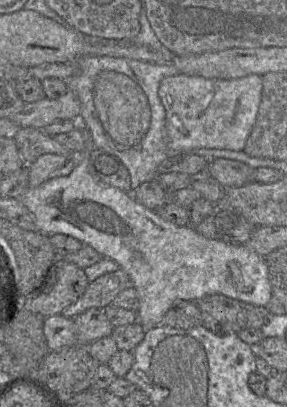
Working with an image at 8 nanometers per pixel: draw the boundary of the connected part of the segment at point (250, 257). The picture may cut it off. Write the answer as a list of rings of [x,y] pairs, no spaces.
[[[86,130],[86,148],[84,151],[77,155],[77,162],[72,172],[67,176],[56,177],[50,179],[38,187],[28,188],[25,193],[20,197],[21,202],[33,215],[36,223],[37,231],[51,236],[54,234],[63,234],[71,236],[81,241],[84,245],[91,246],[103,257],[113,260],[118,264],[119,268],[127,273],[129,276],[132,287],[135,288],[138,294],[140,307],[137,311],[138,322],[145,328],[155,327],[164,321],[164,317],[174,302],[178,301],[199,301],[205,296],[213,294],[221,294],[232,299],[240,300],[256,306],[266,307],[271,299],[271,285],[268,278],[268,269],[265,263],[265,257],[258,255],[256,252],[248,248],[245,244],[228,243],[220,240],[208,239],[200,235],[193,226],[178,226],[174,223],[164,220],[156,211],[150,210],[141,203],[137,202],[131,193],[126,193],[118,188],[103,184],[97,178],[94,178],[88,170],[90,153],[93,148],[93,142]]]

